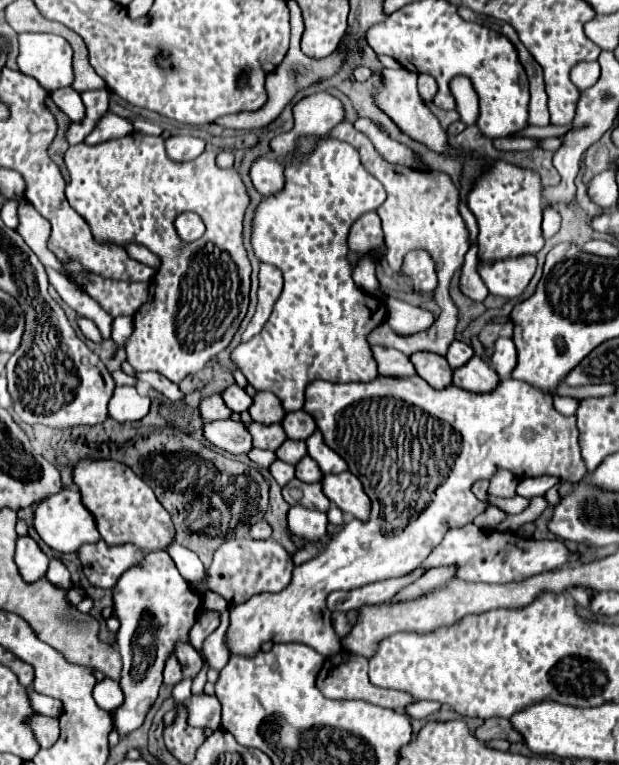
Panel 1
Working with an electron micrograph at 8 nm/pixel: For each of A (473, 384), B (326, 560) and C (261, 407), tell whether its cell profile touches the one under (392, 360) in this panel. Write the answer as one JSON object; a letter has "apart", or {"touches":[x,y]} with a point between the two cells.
{"A":"apart","B":{"touches":[396,377]},"C":"apart"}

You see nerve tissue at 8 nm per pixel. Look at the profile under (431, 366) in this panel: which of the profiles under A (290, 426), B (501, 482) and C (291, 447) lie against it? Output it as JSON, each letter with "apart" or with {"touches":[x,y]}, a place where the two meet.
{"A":"apart","B":"apart","C":"apart"}

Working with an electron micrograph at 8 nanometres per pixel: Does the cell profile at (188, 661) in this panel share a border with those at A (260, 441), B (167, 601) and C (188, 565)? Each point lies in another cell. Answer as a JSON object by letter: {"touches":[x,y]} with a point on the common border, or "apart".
{"A":"apart","B":{"touches":[177,642]},"C":"apart"}

